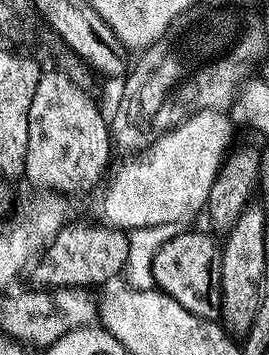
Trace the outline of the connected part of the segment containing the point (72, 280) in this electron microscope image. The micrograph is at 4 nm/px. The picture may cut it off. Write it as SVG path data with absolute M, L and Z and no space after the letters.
M69 223L61 229L54 241L31 265L31 284L38 290L52 288L89 287L97 288L111 283L123 273L127 262L129 242L121 230L106 224Z

